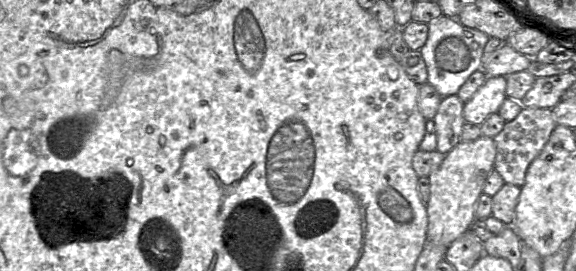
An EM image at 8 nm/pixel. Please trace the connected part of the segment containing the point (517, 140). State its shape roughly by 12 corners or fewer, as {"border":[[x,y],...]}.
{"border":[[523,108],[493,140],[494,170],[522,187],[556,127],[552,109]]}

